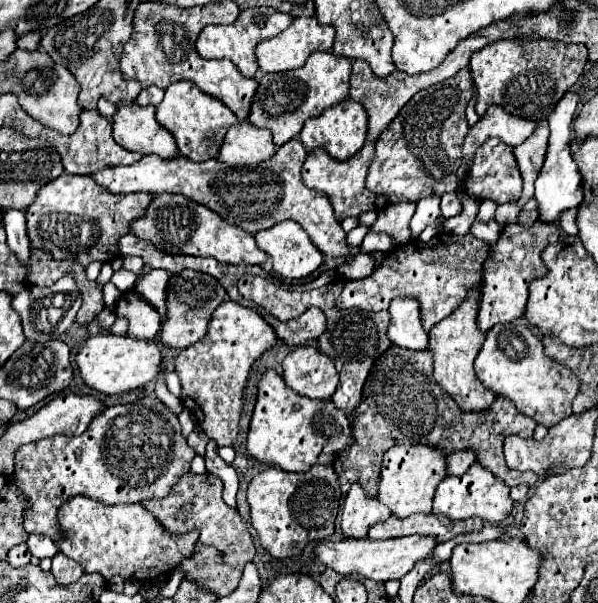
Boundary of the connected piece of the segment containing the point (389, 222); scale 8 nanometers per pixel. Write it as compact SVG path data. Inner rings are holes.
M409 200L387 204L385 210L379 212L379 218L371 226L371 230L393 236L395 244L405 244L409 242L409 222L413 212L415 212L415 202Z

